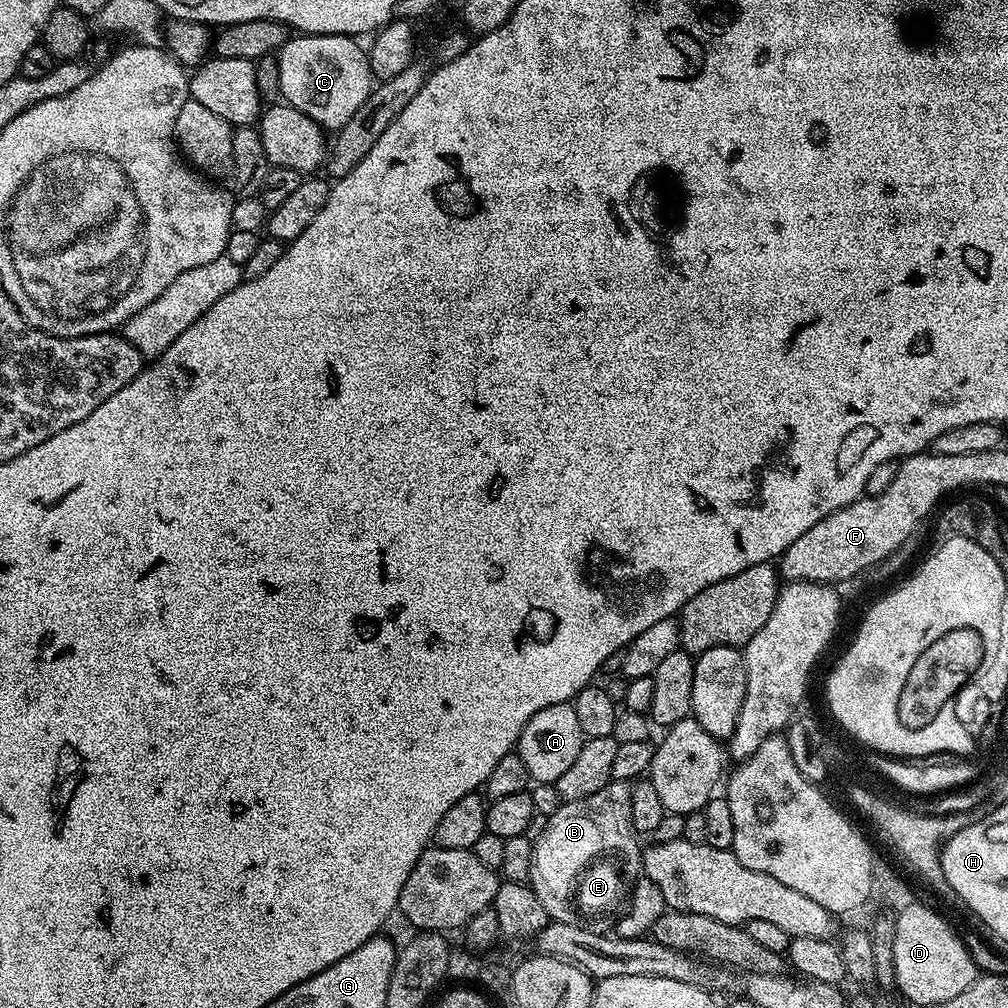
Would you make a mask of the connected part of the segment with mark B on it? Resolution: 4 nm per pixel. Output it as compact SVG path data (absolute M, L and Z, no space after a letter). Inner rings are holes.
M612 780L602 790L590 794L590 798L569 800L561 803L560 809L548 817L548 825L541 840L535 841L532 854L532 889L538 894L538 902L548 913L558 913L562 922L568 923L574 914L566 910L564 896L571 891L572 876L592 852L601 848L602 838L607 835L607 826L619 823L625 837L637 835L630 824L630 794L632 784L627 780Z

